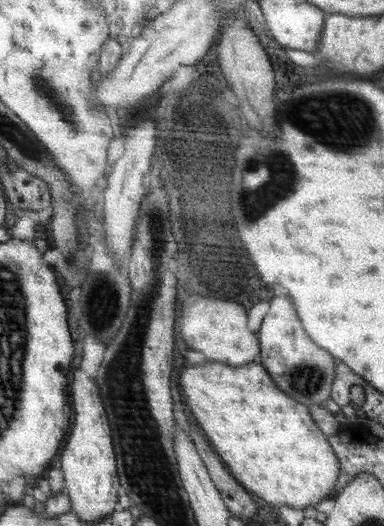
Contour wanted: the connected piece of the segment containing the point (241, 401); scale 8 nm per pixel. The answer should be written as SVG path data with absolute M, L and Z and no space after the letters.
M204 363L186 365L178 377L180 393L186 397L190 415L206 433L208 443L226 463L230 475L246 489L264 499L266 503L278 507L288 505L292 509L324 509L328 507L330 495L336 489L340 463L328 443L328 437L314 425L306 405L290 399L284 391L278 391L268 377L264 365L248 363L242 367L228 367L224 363Z

